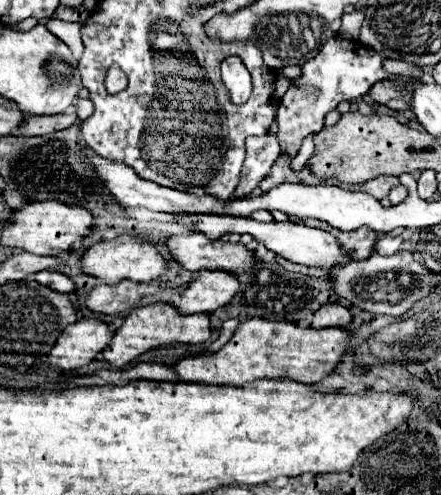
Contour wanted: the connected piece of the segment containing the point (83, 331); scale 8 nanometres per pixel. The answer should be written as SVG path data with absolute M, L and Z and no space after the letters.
M84 317L64 329L54 349L50 351L48 363L64 371L86 367L90 359L94 359L108 347L108 341L112 341L112 333L114 327L110 327L108 323L94 317Z

